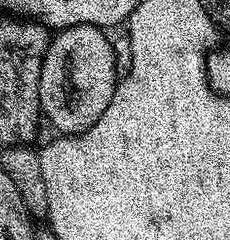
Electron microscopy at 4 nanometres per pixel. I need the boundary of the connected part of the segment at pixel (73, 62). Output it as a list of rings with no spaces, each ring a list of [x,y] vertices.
[[[80,24],[70,28],[62,28],[50,39],[49,49],[43,58],[43,70],[39,78],[39,98],[41,110],[46,121],[50,120],[61,134],[86,132],[107,110],[111,98],[115,94],[118,82],[115,70],[115,54],[112,39],[106,29],[96,28],[90,24]]]

